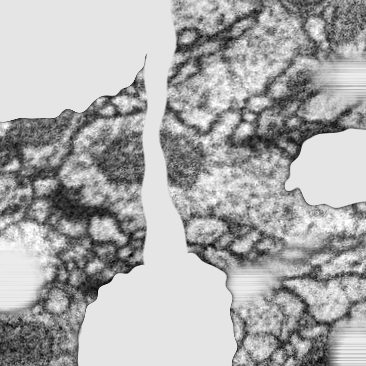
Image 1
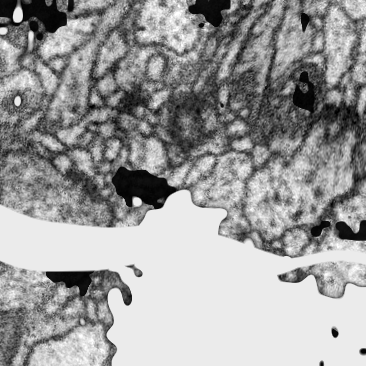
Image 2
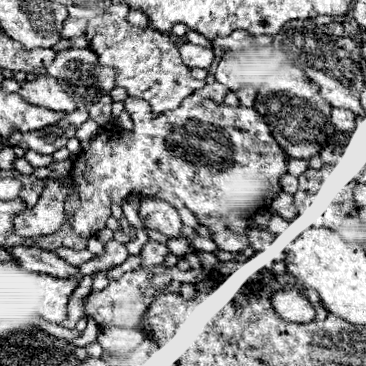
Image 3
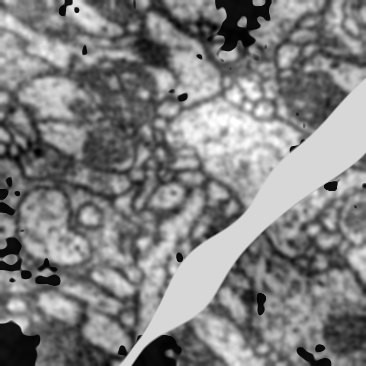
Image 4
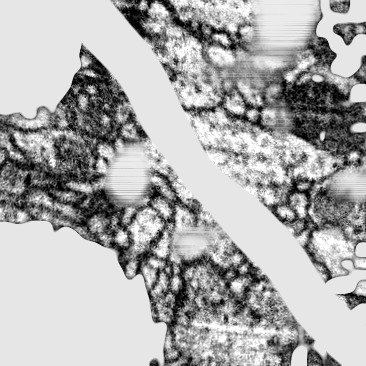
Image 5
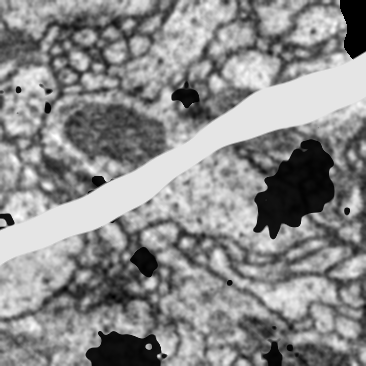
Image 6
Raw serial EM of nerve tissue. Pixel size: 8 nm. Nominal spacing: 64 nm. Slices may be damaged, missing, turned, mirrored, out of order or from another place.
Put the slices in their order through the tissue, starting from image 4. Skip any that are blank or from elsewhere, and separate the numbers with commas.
4, 5, 2, 3, 1, 6

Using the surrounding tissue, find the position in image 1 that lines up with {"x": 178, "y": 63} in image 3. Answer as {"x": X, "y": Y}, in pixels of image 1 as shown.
{"x": 189, "y": 72}

